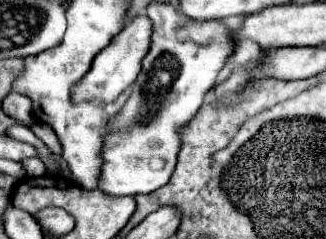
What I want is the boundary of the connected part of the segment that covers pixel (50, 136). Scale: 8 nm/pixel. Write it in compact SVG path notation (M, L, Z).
M35 122L30 127L33 133L43 141L51 152L57 155L62 155L62 148L58 141L58 138L50 126L46 124L41 124L40 122Z

